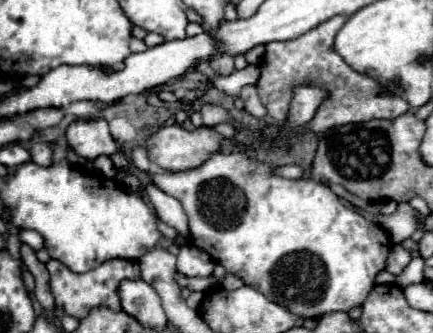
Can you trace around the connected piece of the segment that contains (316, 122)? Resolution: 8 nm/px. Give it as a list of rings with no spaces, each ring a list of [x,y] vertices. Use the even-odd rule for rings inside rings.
[[[334,16],[296,40],[266,44],[266,54],[258,64],[260,78],[256,88],[262,98],[262,104],[268,108],[268,114],[274,118],[274,122],[286,122],[288,106],[292,102],[292,90],[296,86],[318,86],[330,94],[328,98],[324,98],[322,106],[318,106],[314,118],[306,126],[314,134],[322,134],[330,126],[368,122],[372,118],[392,120],[410,110],[408,102],[402,96],[388,92],[386,86],[382,86],[378,80],[358,74],[342,60],[342,56],[336,54],[334,36],[344,26],[344,22],[346,22],[344,16]]]

